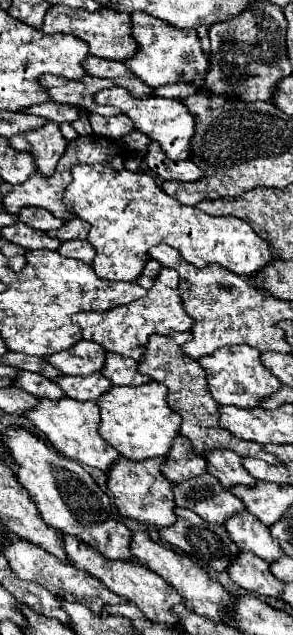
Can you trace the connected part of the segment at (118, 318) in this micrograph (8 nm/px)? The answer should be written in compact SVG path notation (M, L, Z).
M160 269L152 289L148 289L142 299L102 313L76 313L72 315L72 321L82 329L82 339L94 341L106 351L130 357L134 361L140 361L140 357L144 355L146 339L150 335L172 335L178 331L190 331L192 327L192 319L188 319L188 315L184 315L184 309L180 307L180 295L176 291L176 271L172 269Z

